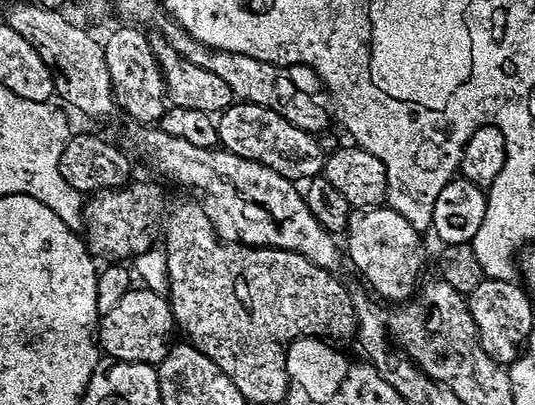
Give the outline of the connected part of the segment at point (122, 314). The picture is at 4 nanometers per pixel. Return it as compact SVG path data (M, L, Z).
M147 288L140 290L128 290L112 307L103 311L102 317L98 322L98 345L109 359L117 358L127 362L141 362L156 366L166 355L172 330L174 334L174 323L172 320L172 307L165 295L154 292Z

